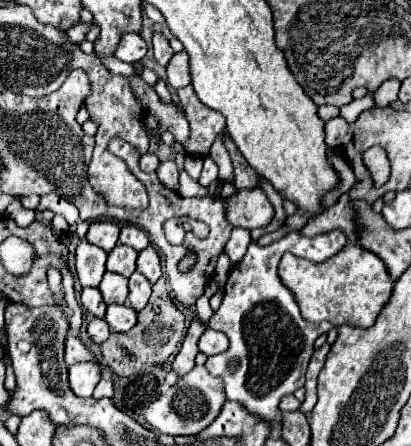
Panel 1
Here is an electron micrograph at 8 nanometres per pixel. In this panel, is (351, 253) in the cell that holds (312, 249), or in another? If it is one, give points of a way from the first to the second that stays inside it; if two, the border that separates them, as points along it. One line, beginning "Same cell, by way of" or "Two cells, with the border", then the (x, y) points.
Two cells, with the border (278, 269), (281, 257), (286, 252), (291, 252), (293, 255), (313, 263), (324, 263), (333, 255), (339, 253), (348, 242)

